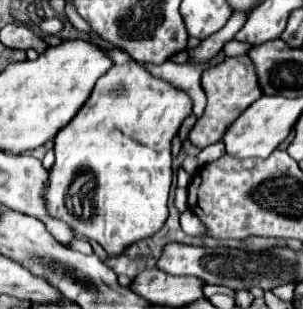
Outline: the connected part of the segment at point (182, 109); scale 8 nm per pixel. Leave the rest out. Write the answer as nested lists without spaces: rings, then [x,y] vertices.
[[[131,61],[131,63],[125,63],[125,65],[113,65],[111,71],[107,71],[105,75],[101,75],[87,99],[87,103],[83,103],[83,107],[77,111],[77,115],[57,133],[55,137],[55,163],[49,171],[49,179],[45,183],[45,193],[43,193],[43,199],[45,199],[45,207],[47,207],[47,213],[51,217],[57,217],[61,221],[65,221],[73,231],[89,237],[89,239],[95,239],[99,245],[105,247],[107,253],[111,255],[119,255],[123,253],[129,245],[133,245],[135,241],[139,239],[145,239],[145,237],[153,237],[155,233],[159,233],[169,217],[169,207],[167,207],[167,199],[169,199],[169,191],[171,191],[171,179],[173,179],[173,171],[171,171],[171,139],[173,135],[179,131],[179,125],[181,121],[191,113],[191,99],[185,91],[181,89],[175,89],[173,85],[169,85],[167,81],[161,81],[161,79],[155,79],[151,77],[141,63],[137,61]]]

